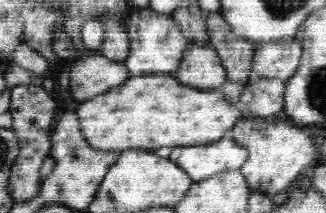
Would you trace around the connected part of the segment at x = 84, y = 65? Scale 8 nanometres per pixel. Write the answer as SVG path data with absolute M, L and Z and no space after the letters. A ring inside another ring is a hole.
M83 51L72 61L69 91L76 101L83 103L123 84L129 77L130 72L123 62Z

